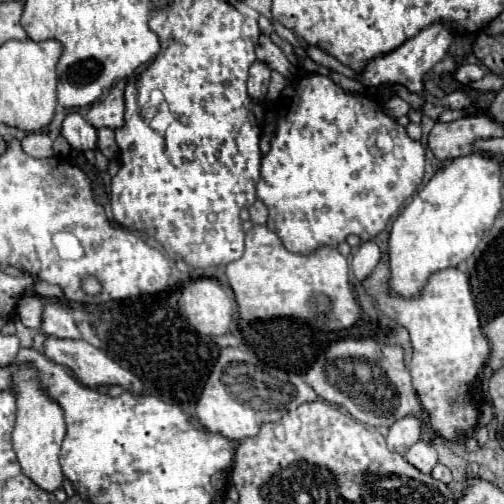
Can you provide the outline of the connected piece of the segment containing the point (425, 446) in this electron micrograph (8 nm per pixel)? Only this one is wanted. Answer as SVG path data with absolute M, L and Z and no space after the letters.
M420 440L406 452L406 460L412 466L416 466L420 472L430 474L432 468L438 464L438 454L436 454L436 448L430 442Z

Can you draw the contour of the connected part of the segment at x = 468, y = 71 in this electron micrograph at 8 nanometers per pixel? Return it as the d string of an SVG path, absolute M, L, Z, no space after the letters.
M464 64L464 66L460 66L460 68L454 70L454 78L456 78L460 84L474 82L474 80L484 78L484 70L482 70L482 66L478 66L478 64Z

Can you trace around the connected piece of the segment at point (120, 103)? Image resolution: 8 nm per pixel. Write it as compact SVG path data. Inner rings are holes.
M118 86L110 88L100 102L90 106L86 120L94 128L120 128L124 124L124 92Z

